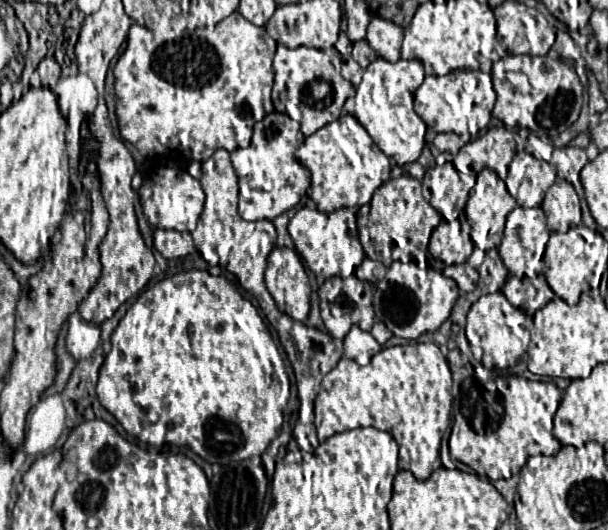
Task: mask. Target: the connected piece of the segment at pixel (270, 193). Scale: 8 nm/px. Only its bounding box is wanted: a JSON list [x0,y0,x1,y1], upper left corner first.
[230,111,310,221]

